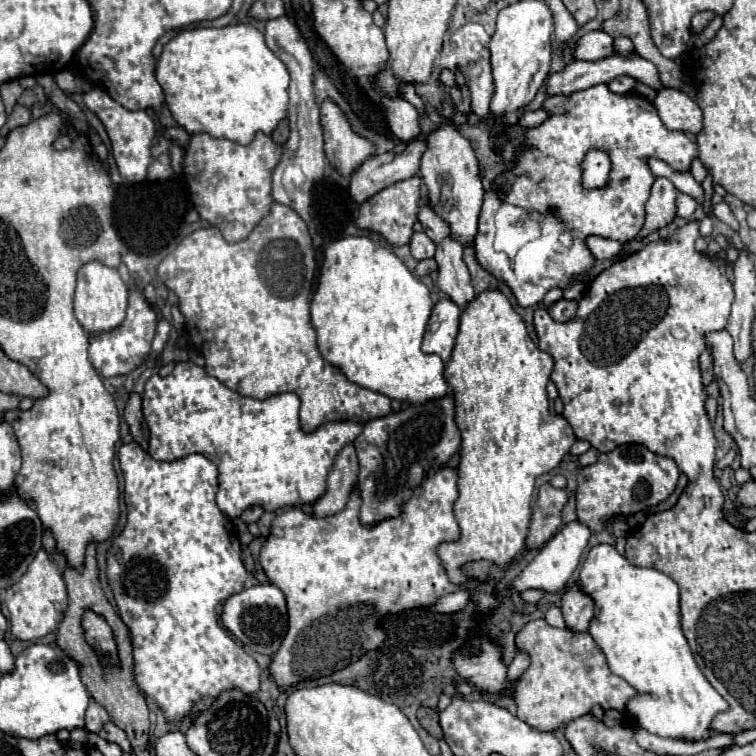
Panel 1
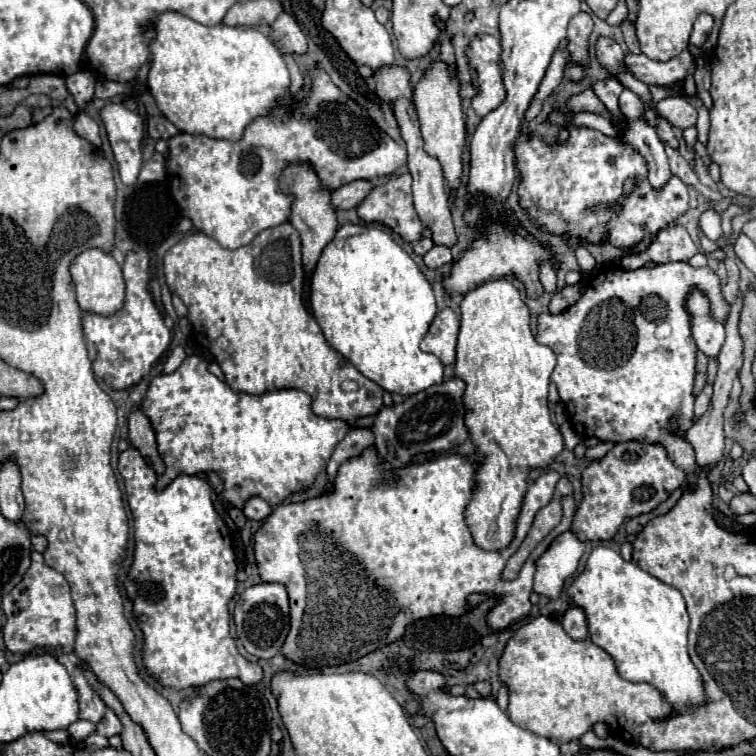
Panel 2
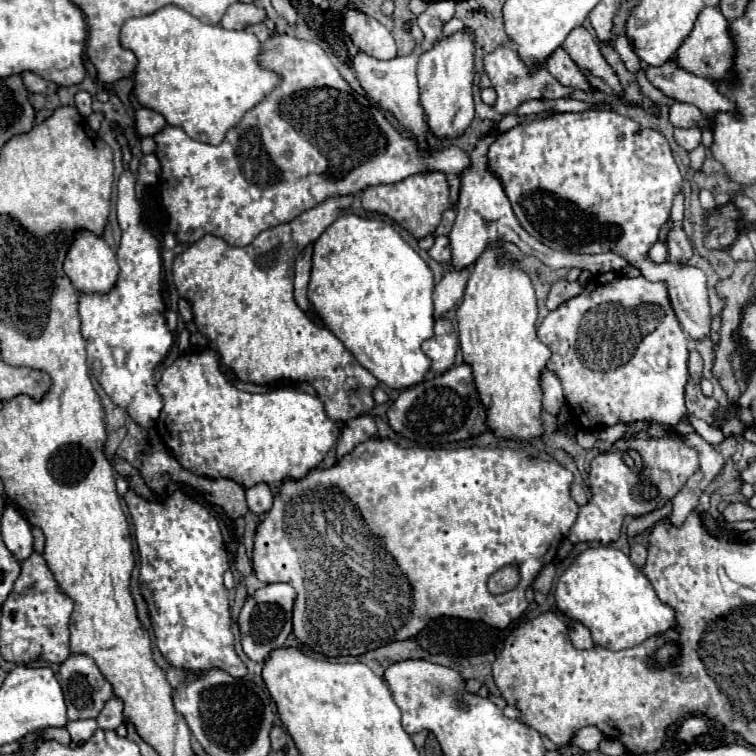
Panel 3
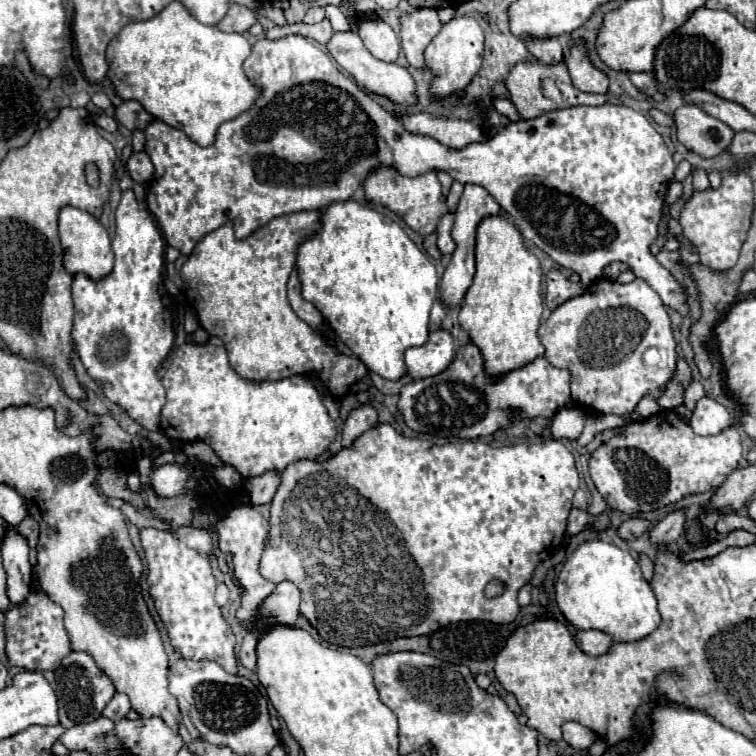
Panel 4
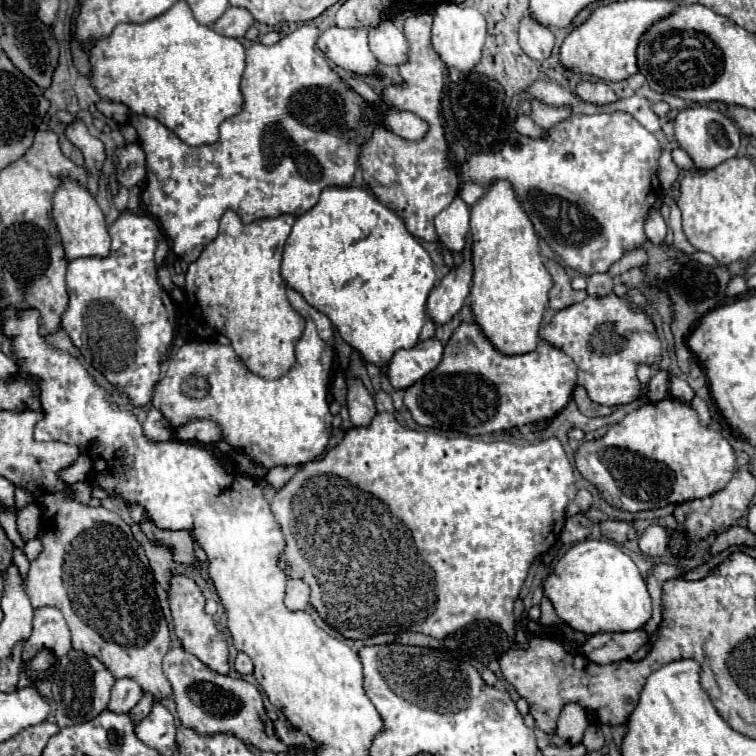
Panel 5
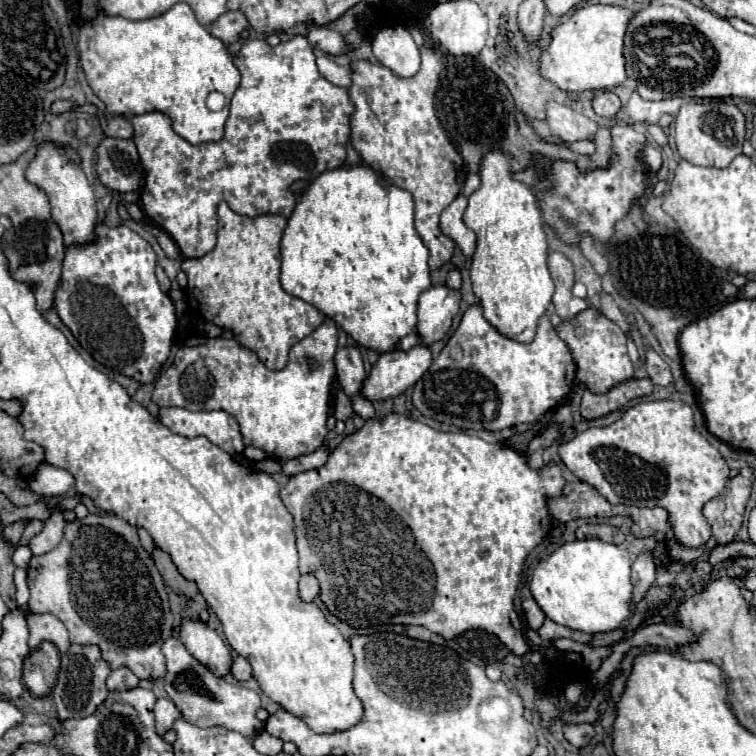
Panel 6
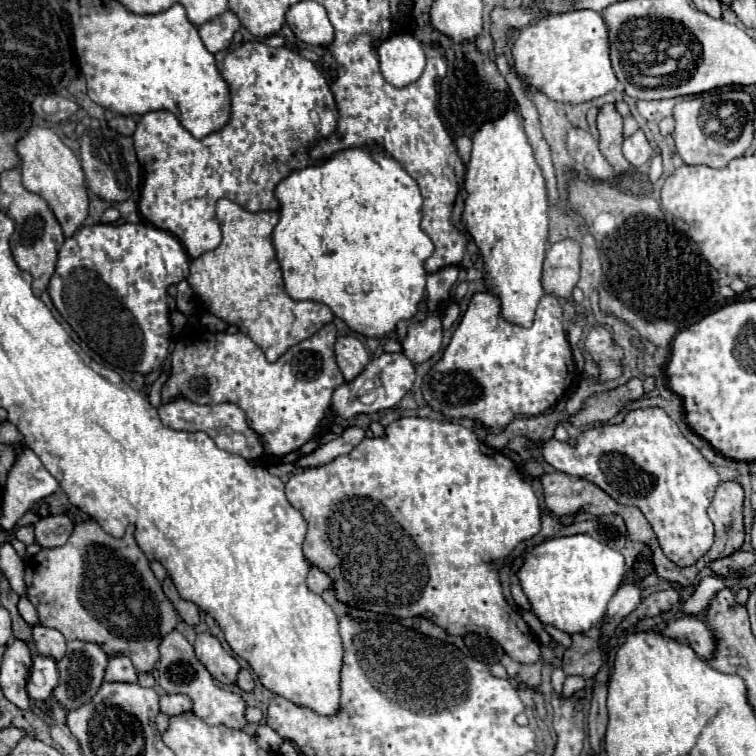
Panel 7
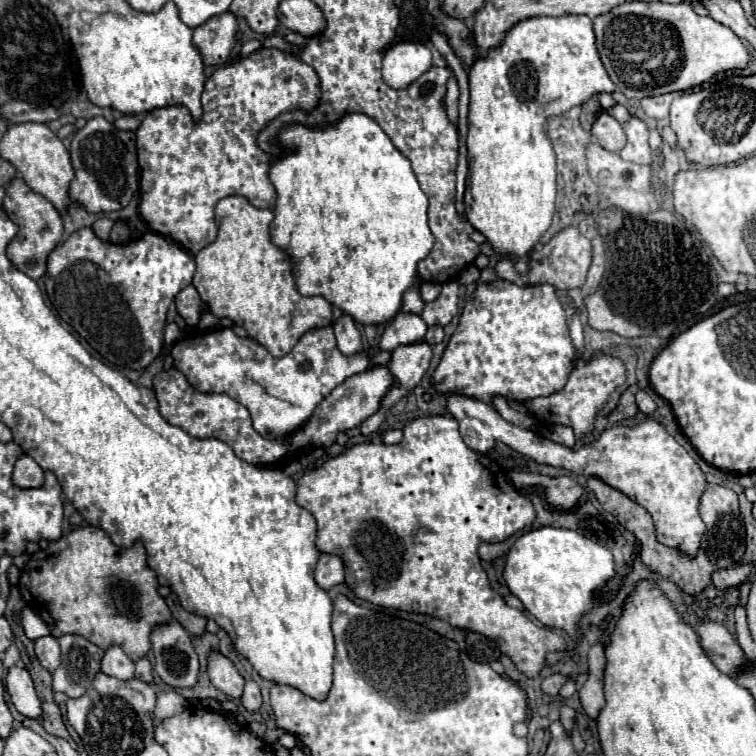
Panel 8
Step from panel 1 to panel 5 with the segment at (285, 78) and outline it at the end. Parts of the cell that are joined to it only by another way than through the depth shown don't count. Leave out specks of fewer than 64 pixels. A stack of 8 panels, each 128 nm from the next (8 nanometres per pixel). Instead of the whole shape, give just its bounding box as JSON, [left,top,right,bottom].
[90,2,244,146]

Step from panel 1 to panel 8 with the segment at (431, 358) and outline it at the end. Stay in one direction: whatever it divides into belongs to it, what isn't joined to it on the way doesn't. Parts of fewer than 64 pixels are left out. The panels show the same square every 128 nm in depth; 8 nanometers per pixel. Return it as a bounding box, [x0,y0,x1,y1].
[270,114,434,326]

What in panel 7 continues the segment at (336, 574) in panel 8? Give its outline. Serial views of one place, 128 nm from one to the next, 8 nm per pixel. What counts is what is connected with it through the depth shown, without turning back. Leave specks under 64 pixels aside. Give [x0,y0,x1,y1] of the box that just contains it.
[306,568,332,594]

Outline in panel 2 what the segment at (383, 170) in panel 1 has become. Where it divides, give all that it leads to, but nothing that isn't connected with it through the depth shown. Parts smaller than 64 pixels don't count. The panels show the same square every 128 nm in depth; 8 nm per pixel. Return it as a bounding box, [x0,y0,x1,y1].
[332,180,376,210]

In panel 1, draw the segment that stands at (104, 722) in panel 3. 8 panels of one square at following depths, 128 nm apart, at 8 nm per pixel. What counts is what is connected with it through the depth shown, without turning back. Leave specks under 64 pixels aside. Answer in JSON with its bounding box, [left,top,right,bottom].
[98,722,132,752]

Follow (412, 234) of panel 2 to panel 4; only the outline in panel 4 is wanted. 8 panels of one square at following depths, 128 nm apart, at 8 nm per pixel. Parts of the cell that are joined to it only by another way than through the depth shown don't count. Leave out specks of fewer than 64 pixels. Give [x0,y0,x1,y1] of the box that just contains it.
[364,168,446,236]

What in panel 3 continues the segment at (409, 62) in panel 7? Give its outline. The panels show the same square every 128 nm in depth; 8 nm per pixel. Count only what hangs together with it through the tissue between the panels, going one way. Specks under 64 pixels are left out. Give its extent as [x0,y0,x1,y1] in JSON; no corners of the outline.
[342,6,396,60]

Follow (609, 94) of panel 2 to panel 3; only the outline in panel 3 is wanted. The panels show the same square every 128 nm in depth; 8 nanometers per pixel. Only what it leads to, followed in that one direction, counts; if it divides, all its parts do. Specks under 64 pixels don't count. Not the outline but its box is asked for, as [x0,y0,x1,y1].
[546,48,594,92]

